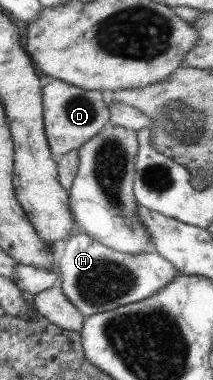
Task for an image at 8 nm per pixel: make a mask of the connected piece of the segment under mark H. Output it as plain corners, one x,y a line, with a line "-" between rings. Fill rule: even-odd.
77,230
67,238
64,248
58,265
61,273
59,287
67,301
84,318
141,301
179,274
153,250
137,255
119,253

